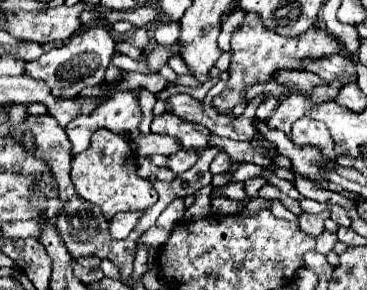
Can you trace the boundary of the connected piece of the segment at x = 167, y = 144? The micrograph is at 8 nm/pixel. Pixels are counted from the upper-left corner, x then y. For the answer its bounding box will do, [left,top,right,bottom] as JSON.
[133,133,181,157]

